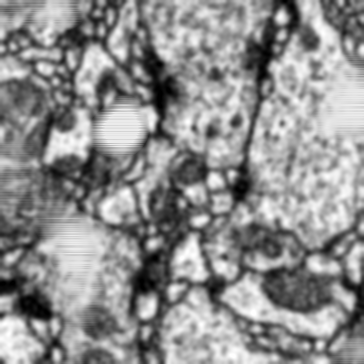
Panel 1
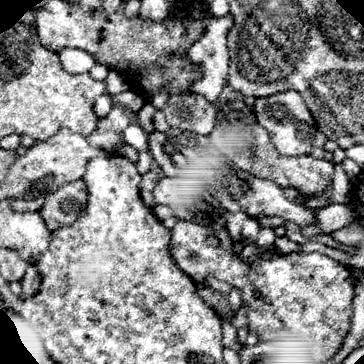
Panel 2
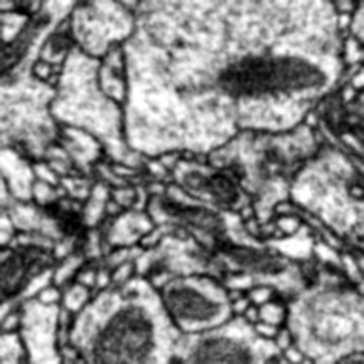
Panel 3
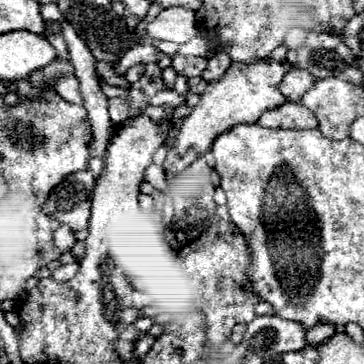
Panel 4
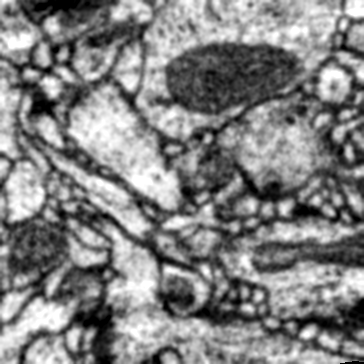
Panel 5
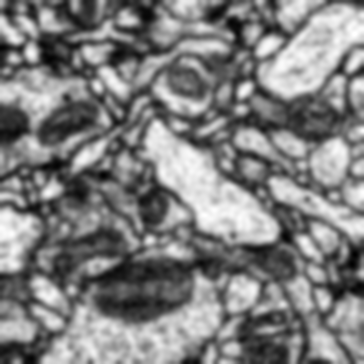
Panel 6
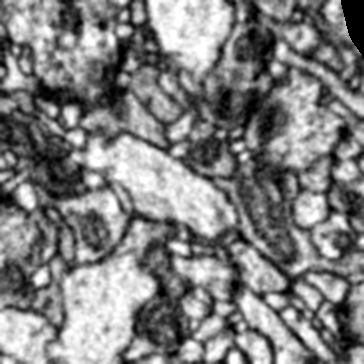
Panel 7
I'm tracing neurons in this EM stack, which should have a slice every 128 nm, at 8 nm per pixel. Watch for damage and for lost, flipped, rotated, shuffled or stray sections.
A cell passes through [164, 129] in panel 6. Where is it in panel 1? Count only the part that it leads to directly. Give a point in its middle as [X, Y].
[292, 300]

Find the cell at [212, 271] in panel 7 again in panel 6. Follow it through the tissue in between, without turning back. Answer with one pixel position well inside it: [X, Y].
[248, 139]

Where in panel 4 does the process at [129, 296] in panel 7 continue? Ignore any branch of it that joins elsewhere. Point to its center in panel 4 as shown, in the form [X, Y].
[0, 4]

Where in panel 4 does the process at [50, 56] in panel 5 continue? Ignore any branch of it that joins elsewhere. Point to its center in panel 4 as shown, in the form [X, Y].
[294, 37]

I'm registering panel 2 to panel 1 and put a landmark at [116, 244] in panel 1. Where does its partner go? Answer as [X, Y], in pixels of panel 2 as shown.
[172, 92]

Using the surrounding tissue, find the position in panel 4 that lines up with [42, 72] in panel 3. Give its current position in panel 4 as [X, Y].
[283, 39]

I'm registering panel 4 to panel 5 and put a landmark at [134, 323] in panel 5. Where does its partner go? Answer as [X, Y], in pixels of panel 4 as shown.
[37, 149]

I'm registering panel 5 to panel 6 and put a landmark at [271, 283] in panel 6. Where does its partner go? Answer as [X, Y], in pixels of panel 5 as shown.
[93, 76]

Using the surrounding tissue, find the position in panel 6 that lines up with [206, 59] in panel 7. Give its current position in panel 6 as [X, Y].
[65, 237]

